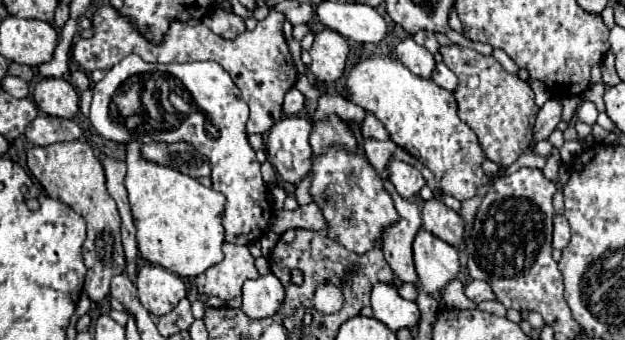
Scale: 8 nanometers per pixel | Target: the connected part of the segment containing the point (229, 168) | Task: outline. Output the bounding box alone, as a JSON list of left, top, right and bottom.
[89,53,273,245]

